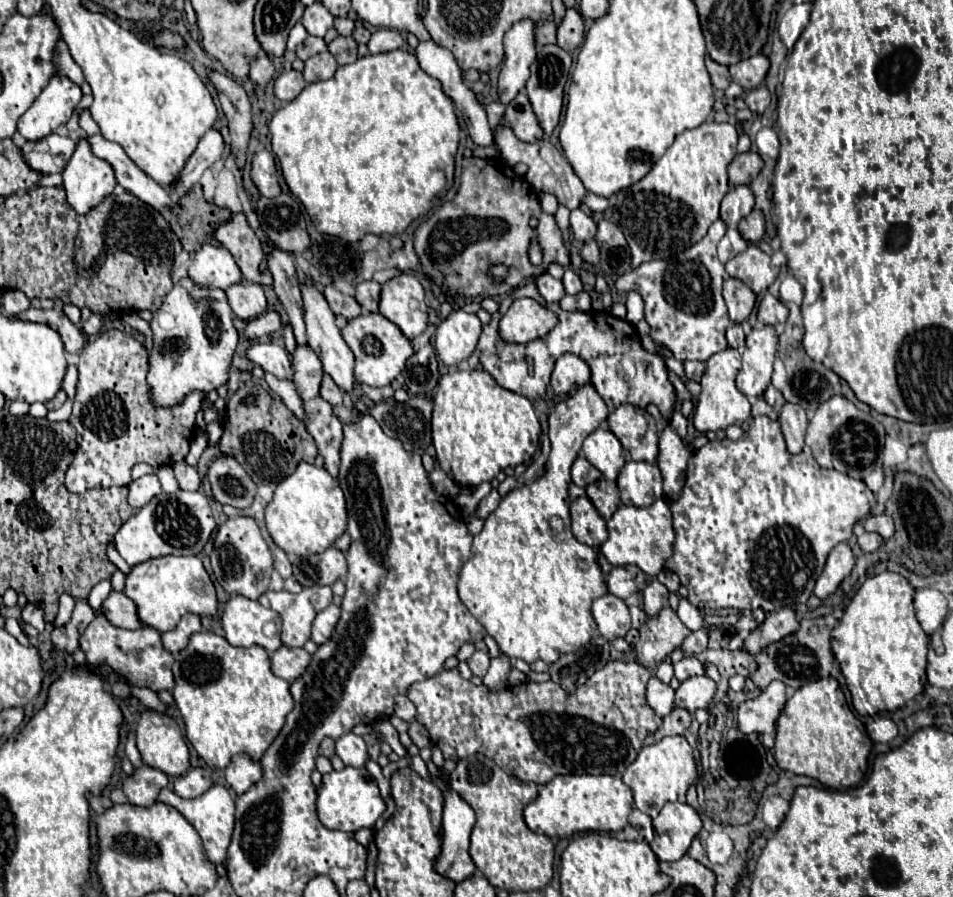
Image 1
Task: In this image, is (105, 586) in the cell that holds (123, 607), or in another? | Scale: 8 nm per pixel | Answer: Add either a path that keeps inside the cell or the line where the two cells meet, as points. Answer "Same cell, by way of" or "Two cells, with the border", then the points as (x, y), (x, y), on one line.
Two cells, with the border (94, 611), (101, 609), (103, 600), (105, 600), (105, 598), (107, 598), (107, 596), (109, 596), (109, 594), (113, 590)

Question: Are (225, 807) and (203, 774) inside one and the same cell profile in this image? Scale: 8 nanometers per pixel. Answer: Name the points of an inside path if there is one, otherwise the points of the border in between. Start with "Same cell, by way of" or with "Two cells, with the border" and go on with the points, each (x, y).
Two cells, with the border (170, 786), (175, 791), (175, 794), (178, 794), (181, 798), (198, 798), (201, 794), (207, 792), (216, 781)

